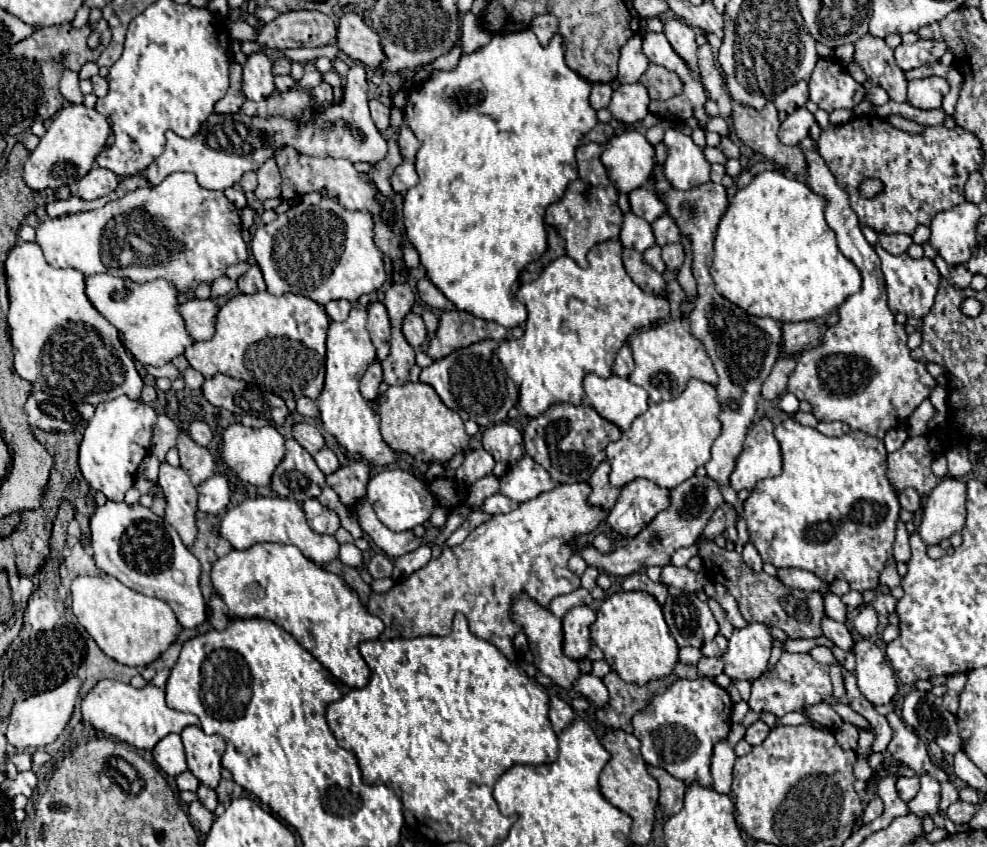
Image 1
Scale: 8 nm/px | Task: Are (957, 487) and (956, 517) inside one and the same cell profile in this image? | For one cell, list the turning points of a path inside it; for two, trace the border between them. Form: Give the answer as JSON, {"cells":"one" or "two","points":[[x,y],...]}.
{"cells":"one","points":[[951,517]]}

